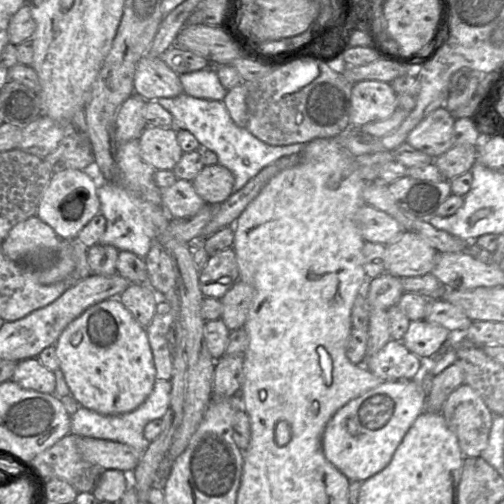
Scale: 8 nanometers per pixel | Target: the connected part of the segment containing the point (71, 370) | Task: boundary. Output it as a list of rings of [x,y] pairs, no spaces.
[[[118,298],[86,309],[64,329],[54,346],[70,394],[84,408],[103,415],[128,413],[153,390],[156,370],[146,330]]]

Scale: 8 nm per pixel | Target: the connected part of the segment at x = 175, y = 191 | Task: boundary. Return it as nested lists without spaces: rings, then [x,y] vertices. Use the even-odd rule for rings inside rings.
[[[179,180],[161,190],[162,202],[170,218],[187,218],[198,213],[207,203],[196,192],[192,181]]]

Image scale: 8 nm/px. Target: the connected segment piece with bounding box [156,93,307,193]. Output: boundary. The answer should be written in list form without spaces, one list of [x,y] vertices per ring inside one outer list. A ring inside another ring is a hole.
[[[184,93],[176,97],[159,98],[156,101],[172,114],[177,129],[192,133],[201,148],[215,152],[218,163],[233,173],[235,177],[234,193],[243,188],[262,169],[280,158],[301,153],[307,144],[274,146],[261,141],[247,128],[235,124],[222,101],[195,98]]]

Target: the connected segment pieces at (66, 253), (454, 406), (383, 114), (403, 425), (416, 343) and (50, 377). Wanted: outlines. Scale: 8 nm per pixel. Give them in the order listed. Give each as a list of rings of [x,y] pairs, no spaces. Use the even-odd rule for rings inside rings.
[[[36,215],[16,224],[1,245],[3,254],[12,261],[21,262],[37,273],[38,281],[50,285],[64,280],[75,269],[70,240],[59,237]]]
[[[464,383],[449,395],[441,414],[457,436],[464,457],[480,456],[488,445],[495,417],[481,396]]]
[[[363,80],[353,84],[350,106],[350,124],[365,124],[389,118],[398,108],[398,94],[388,82]]]
[[[415,379],[384,381],[378,387],[350,400],[327,423],[323,452],[350,481],[364,482],[391,461],[405,434],[426,410],[426,389]]]
[[[419,320],[419,321],[411,321],[408,327],[408,330],[406,332],[406,334],[404,335],[403,339],[401,340],[402,343],[405,345],[405,347],[412,352],[414,355],[416,355],[417,357],[419,357],[421,360],[428,360],[430,359],[433,355],[435,355],[437,352],[439,352],[439,350],[443,347],[444,343],[451,338],[451,335],[461,335],[461,334],[452,334],[450,331],[448,331],[446,328],[439,326],[437,324],[428,322],[426,320]]]
[[[35,357],[19,361],[11,380],[22,388],[46,394],[54,394],[56,386],[54,372],[47,369]]]

